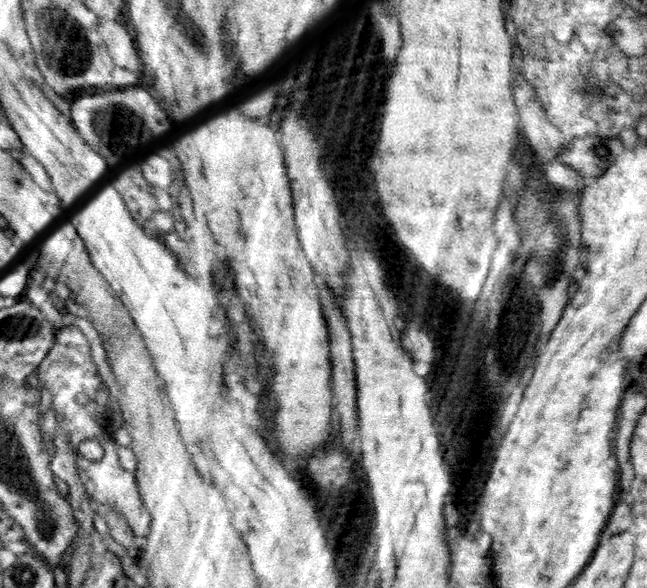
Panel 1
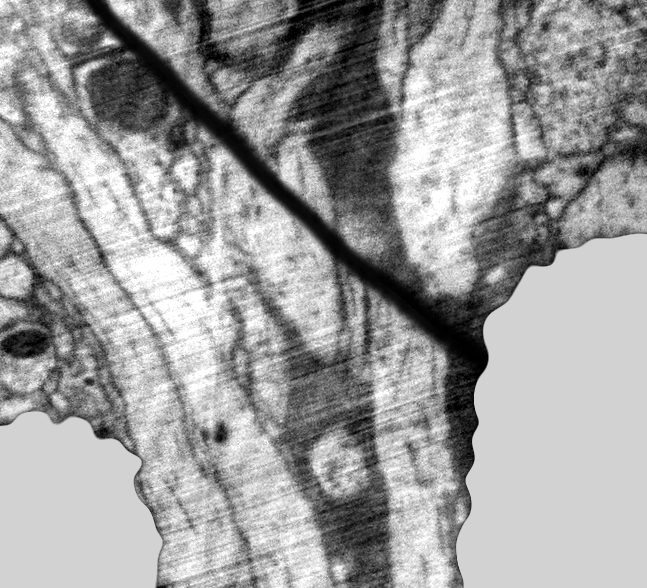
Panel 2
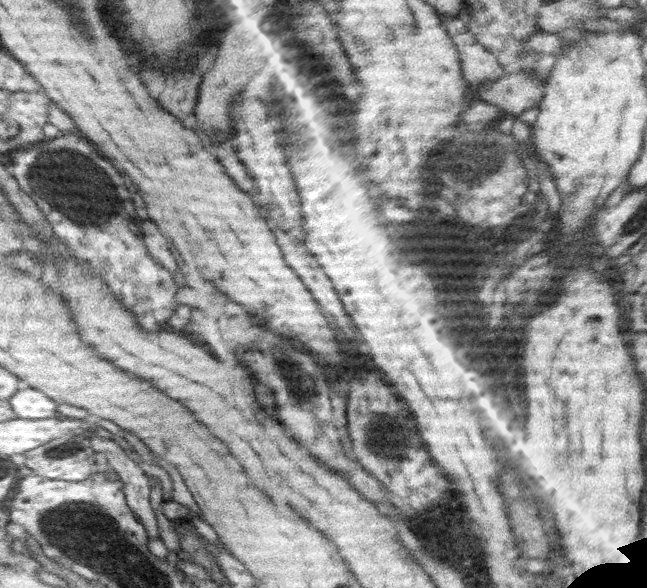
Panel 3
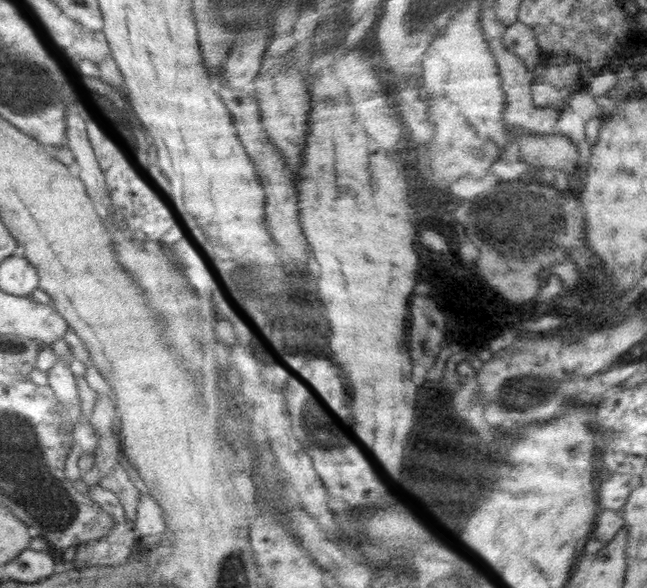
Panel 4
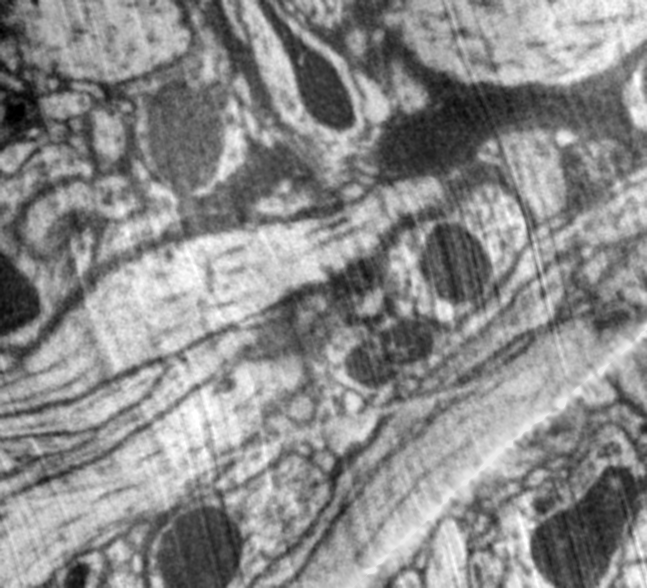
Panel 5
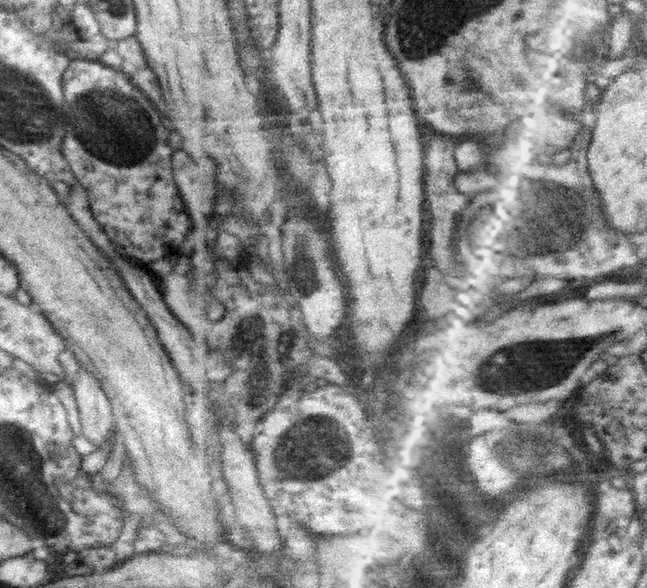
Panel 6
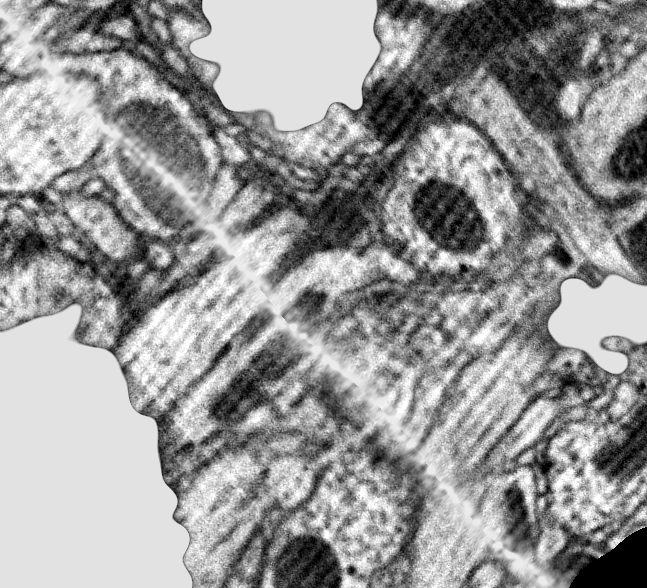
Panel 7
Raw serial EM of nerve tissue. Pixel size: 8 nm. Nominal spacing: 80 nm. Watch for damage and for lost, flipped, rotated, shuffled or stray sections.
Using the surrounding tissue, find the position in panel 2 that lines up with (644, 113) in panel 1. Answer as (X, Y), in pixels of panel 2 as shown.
(637, 129)

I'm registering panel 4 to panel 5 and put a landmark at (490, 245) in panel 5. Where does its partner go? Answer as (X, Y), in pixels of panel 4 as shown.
(339, 460)

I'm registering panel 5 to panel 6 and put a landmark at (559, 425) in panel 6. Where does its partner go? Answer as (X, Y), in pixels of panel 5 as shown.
(363, 49)

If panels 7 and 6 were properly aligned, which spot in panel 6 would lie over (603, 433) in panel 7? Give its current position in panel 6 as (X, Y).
(42, 448)

